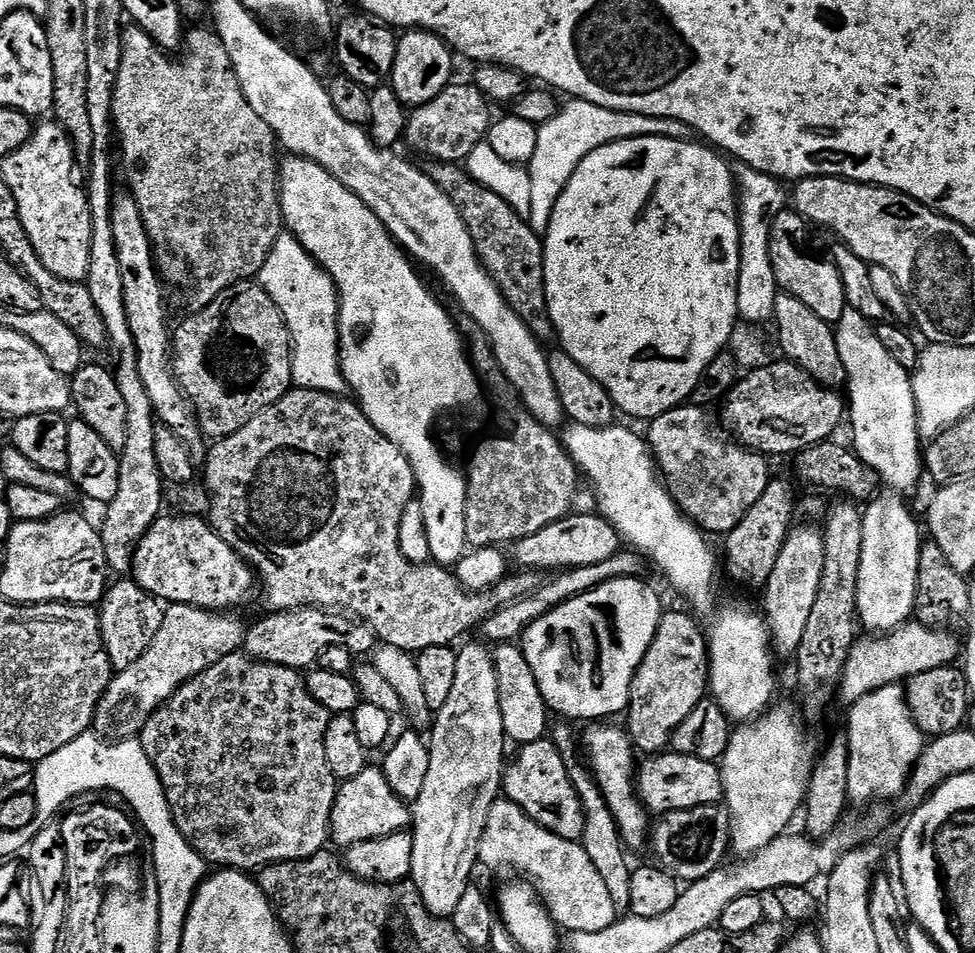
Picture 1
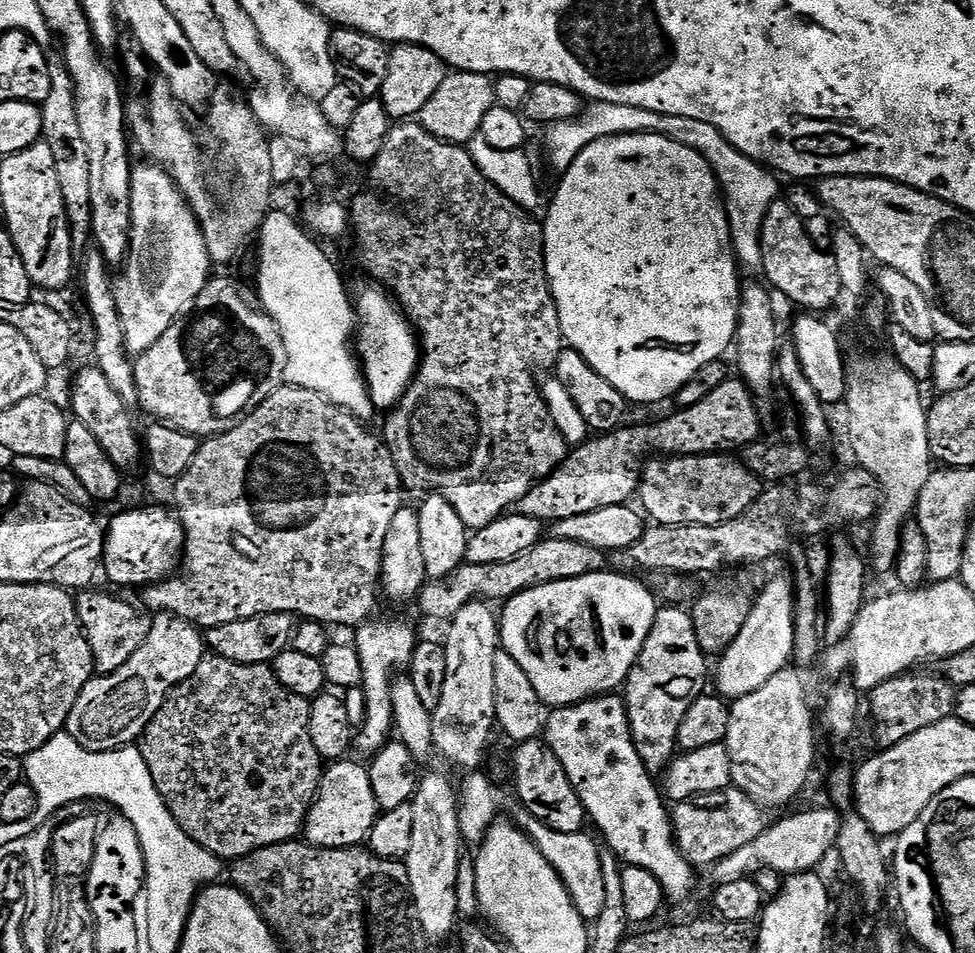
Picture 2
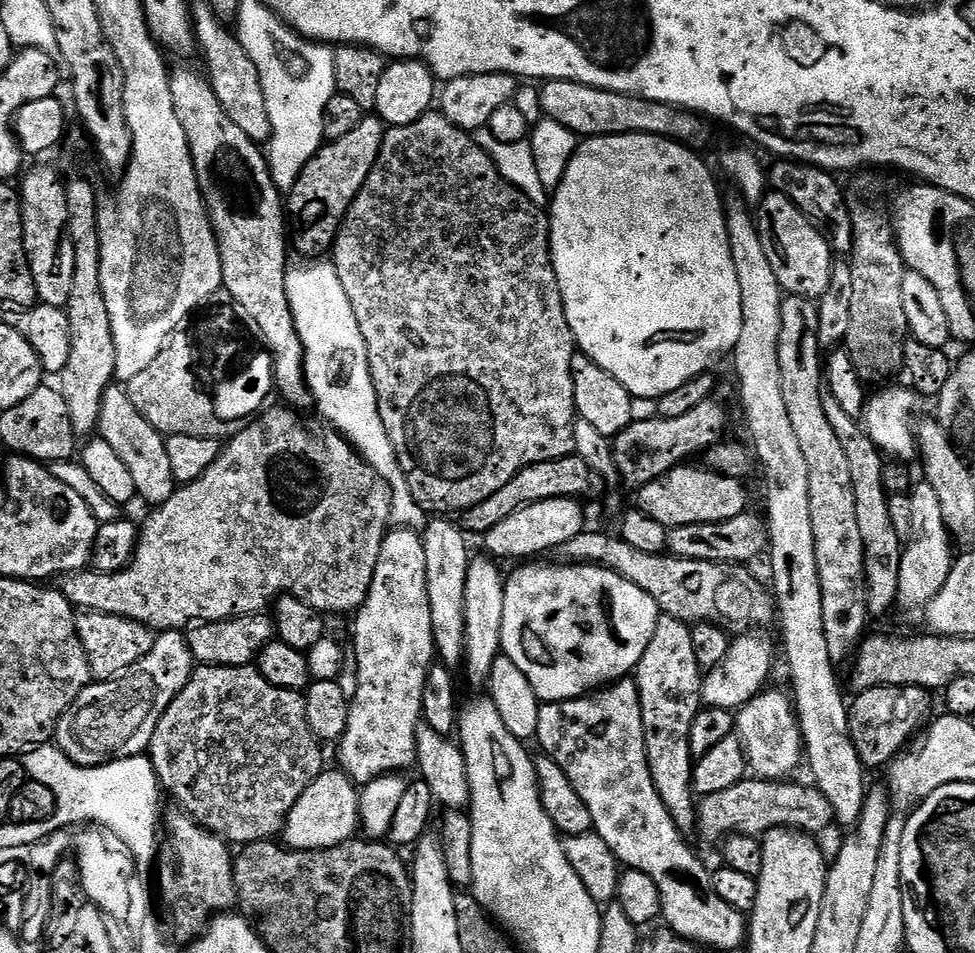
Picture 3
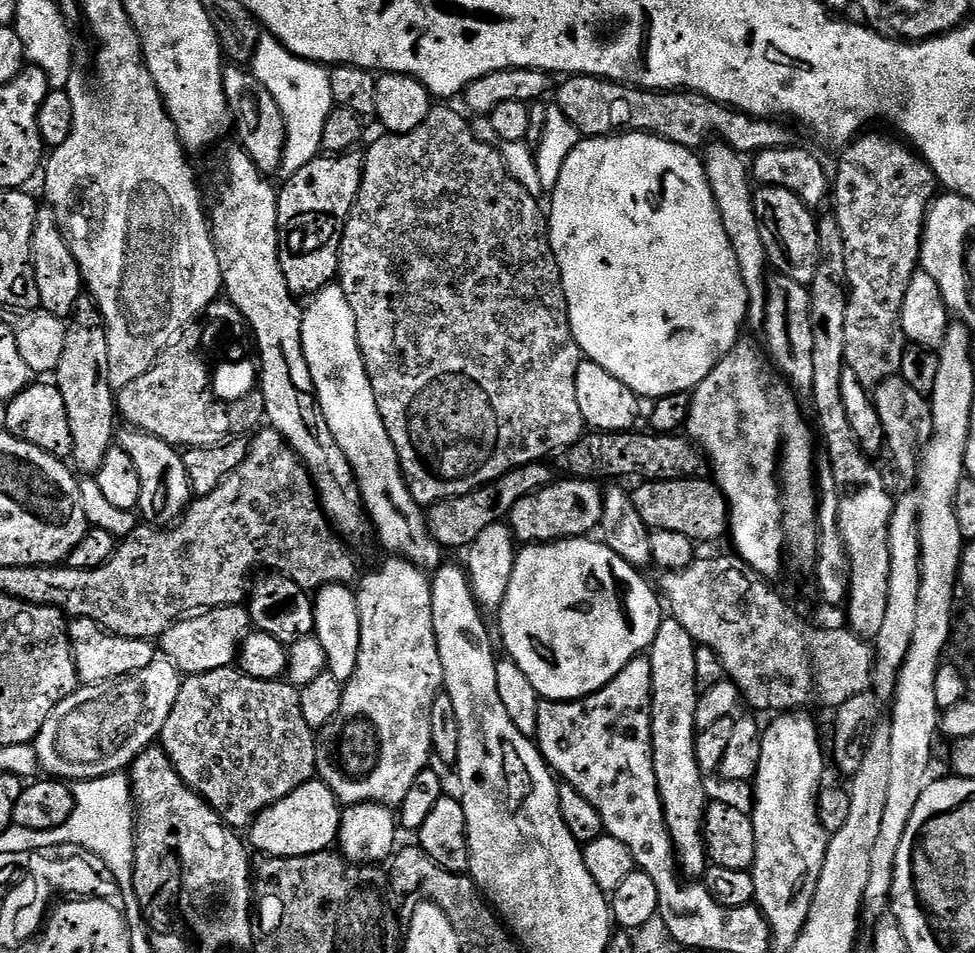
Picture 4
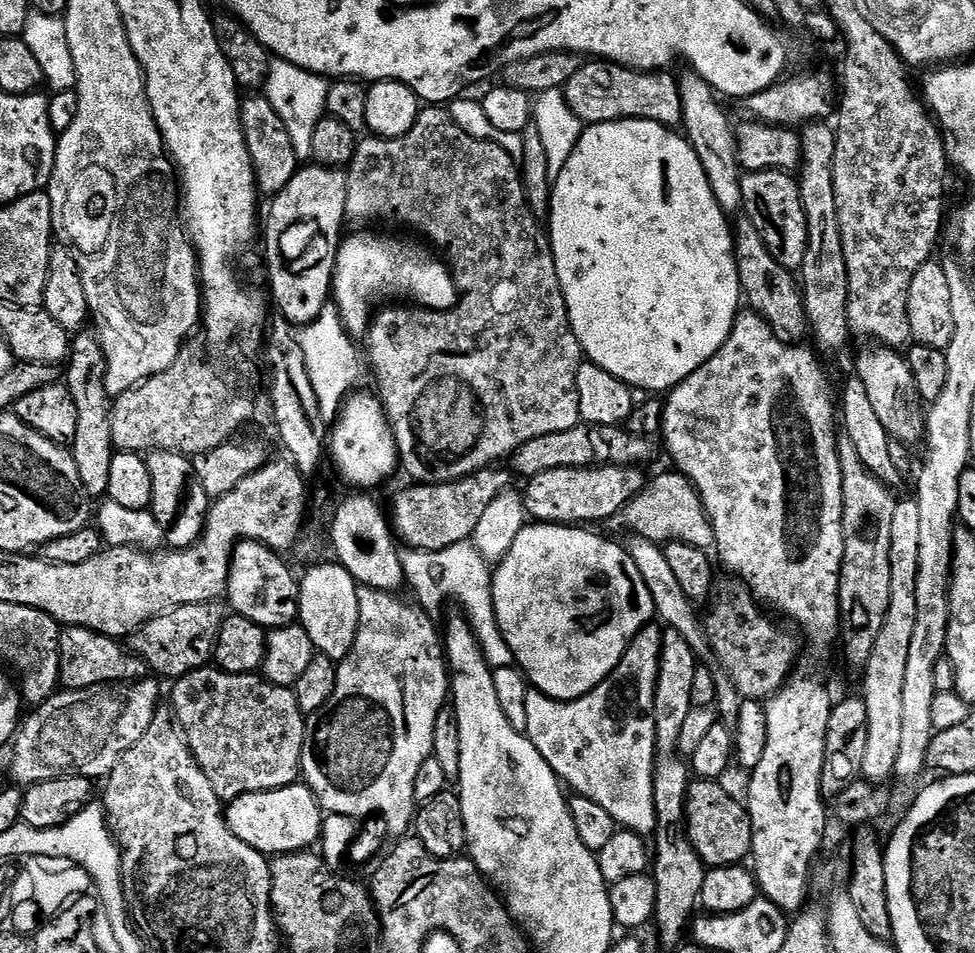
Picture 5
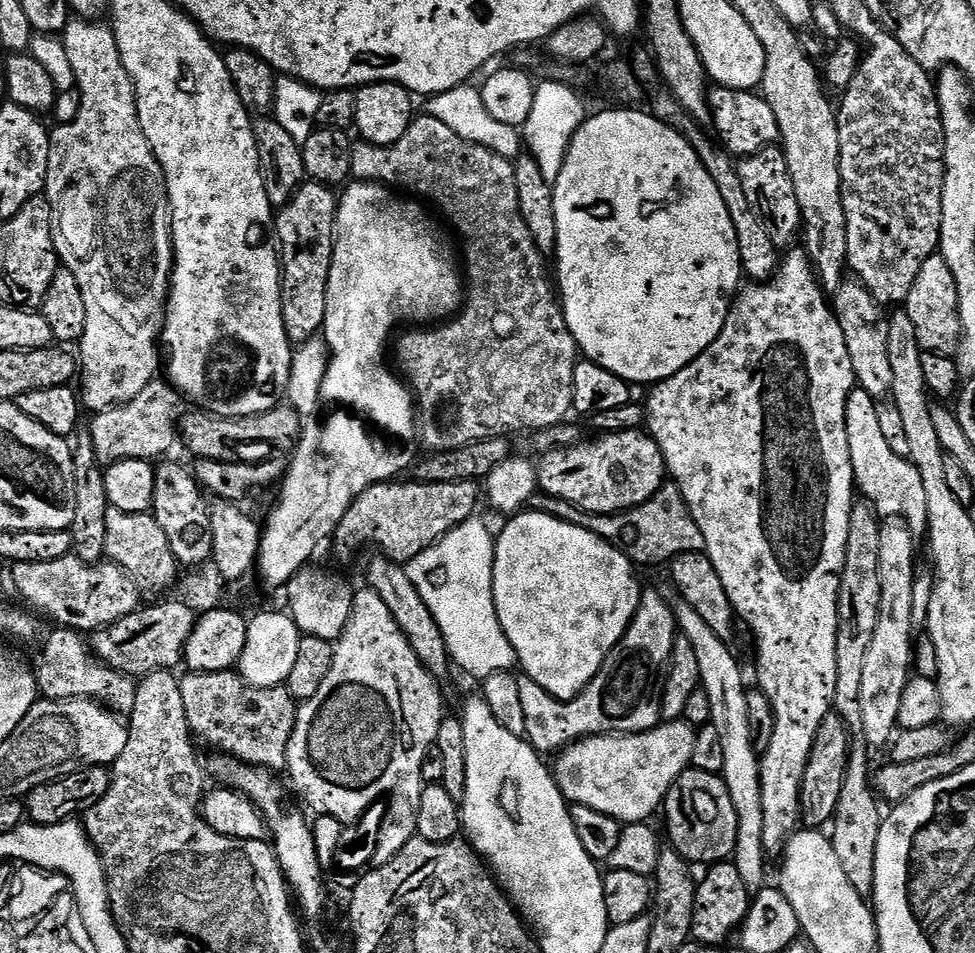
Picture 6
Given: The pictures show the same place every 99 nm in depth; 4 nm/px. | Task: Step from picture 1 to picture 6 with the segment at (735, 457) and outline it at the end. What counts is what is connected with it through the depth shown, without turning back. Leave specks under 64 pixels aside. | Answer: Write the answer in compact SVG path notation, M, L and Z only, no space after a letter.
M671 482L664 483L646 502L624 512L611 514L584 512L580 508L575 508L573 504L566 503L565 500L543 494L532 497L530 508L534 512L550 514L562 522L570 522L570 526L582 526L590 530L595 536L602 537L606 543L613 544L636 566L664 563L667 565L682 554L704 552L702 530L698 530L698 522L694 522L678 486Z

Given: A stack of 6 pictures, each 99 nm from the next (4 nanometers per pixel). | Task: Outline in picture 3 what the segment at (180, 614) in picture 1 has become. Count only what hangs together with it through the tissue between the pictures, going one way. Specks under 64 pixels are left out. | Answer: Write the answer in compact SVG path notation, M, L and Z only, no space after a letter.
M180 630L161 631L150 654L146 654L146 658L139 660L133 668L113 679L93 682L82 690L82 694L78 694L76 701L65 710L58 722L54 744L66 758L82 767L100 767L125 756L141 755L154 738L154 730L162 714L166 714L172 699L188 685L193 671L194 661L185 633Z

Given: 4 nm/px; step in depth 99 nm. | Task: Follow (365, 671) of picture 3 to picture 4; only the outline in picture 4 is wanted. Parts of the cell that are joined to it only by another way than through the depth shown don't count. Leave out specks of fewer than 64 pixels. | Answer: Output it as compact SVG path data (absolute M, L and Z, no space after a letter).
M393 555L388 558L381 568L376 568L373 572L368 572L359 577L358 585L355 589L358 612L361 616L361 650L358 654L357 669L354 670L353 677L348 683L343 685L341 694L341 708L338 710L335 720L327 727L319 729L316 742L316 770L319 779L326 786L331 788L341 805L358 804L361 802L399 802L406 798L406 790L414 786L414 778L423 768L429 767L429 758L433 755L431 740L431 711L434 707L435 699L442 693L444 686L444 671L442 670L442 658L438 656L438 642L434 638L434 614L432 613L432 582L429 573L424 572L418 566L414 566L411 561L402 555Z

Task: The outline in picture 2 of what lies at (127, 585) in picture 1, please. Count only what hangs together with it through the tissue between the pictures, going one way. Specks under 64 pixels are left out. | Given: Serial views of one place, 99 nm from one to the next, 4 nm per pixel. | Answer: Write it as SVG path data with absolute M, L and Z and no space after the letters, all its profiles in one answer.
M88 590L77 599L76 609L88 635L90 650L96 659L96 672L107 674L116 672L138 654L138 650L148 641L154 623L153 617L143 607L131 604L120 596L111 596L108 592Z

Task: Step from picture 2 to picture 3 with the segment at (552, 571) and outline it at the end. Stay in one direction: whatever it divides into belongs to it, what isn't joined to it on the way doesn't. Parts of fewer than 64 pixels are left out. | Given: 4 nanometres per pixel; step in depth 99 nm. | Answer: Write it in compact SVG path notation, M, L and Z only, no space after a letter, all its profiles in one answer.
M585 530L578 534L578 538L570 538L554 553L557 561L565 564L598 564L601 568L609 568L614 574L626 578L626 582L634 582L638 590L650 594L660 608L661 613L684 624L715 624L728 634L748 634L751 628L764 628L774 620L774 601L769 589L764 588L748 573L747 567L739 564L719 564L718 562L702 562L701 560L687 560L671 554L646 554L646 550L634 550L630 542L620 539L619 535L607 536L604 532Z

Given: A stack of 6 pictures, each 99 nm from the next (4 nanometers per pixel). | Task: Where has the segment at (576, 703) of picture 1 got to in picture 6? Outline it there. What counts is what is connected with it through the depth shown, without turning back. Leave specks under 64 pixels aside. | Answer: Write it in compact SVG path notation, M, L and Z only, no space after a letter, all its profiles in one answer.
M531 510L521 511L513 515L512 520L495 537L496 557L494 558L494 574L492 575L492 589L494 590L494 606L498 614L498 622L502 622L502 630L506 638L510 638L510 646L514 646L516 659L523 675L528 676L549 696L556 697L557 700L573 700L583 692L591 680L598 674L598 670L603 666L606 657L618 646L618 642L626 634L630 622L640 605L642 587L636 581L637 569L627 556L617 550L613 544L608 544L600 536L595 536L590 530L582 526L570 526L570 522L562 522L550 514L542 514Z

